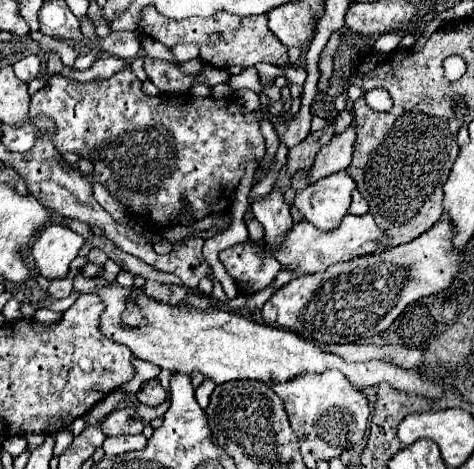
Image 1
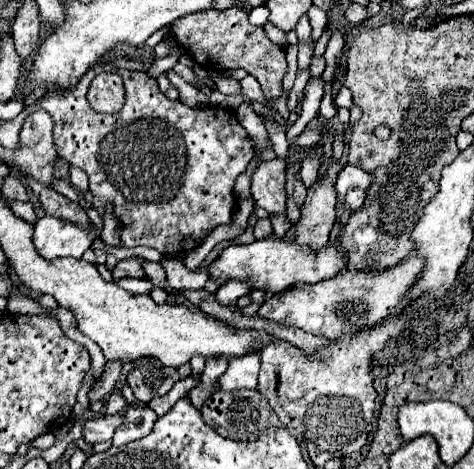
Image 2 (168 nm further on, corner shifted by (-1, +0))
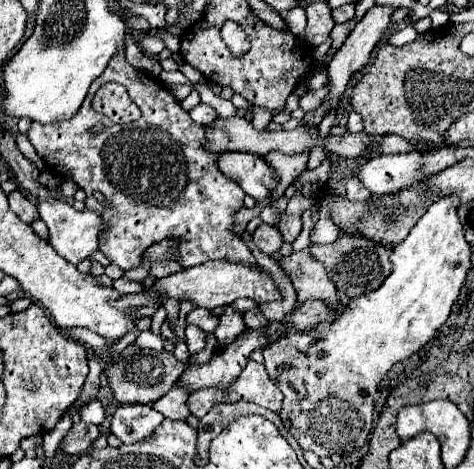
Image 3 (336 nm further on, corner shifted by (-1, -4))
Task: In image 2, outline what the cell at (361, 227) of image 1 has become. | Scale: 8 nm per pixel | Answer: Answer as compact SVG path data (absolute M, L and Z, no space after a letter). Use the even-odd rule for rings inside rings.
M269 236L265 240L255 240L253 244L239 244L229 246L221 252L221 256L207 266L209 278L217 280L219 284L227 284L227 280L239 280L251 286L251 290L263 290L267 294L283 292L285 288L291 288L297 282L315 284L321 280L327 280L335 276L339 270L345 268L345 254L341 248L325 246L319 252L303 250L297 246L297 242L283 242L279 236Z

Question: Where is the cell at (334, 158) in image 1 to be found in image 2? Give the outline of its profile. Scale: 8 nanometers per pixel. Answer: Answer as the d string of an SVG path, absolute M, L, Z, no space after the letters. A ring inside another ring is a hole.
M327 160L323 166L327 166L329 172L307 192L307 200L301 206L301 218L295 226L295 242L301 248L309 248L313 252L329 242L329 234L337 216L335 180L339 170L343 168L339 160Z

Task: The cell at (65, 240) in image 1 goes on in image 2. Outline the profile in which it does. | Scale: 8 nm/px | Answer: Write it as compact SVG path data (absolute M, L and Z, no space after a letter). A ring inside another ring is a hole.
M45 214L35 224L33 242L43 258L53 260L59 256L81 258L95 238L99 238L99 230L95 226L85 230L83 226L69 220Z

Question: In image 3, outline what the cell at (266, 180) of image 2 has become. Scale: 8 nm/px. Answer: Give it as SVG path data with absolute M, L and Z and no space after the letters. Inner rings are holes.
M223 152L219 156L219 168L223 168L227 176L237 180L245 194L253 196L257 202L267 200L279 184L279 176L271 168L271 164L255 154Z

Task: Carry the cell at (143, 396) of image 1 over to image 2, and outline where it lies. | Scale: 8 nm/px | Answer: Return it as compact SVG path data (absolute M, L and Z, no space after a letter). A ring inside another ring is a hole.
M135 360L133 370L127 374L127 384L131 386L135 398L147 404L157 396L165 396L175 382L187 378L189 374L189 364L183 364L183 368L163 368L159 360Z

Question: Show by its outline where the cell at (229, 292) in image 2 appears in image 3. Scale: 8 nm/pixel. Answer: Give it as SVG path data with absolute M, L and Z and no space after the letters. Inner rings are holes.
M225 306L223 314L219 316L219 326L215 330L215 338L219 340L219 344L231 344L231 340L237 338L243 330L243 314L233 306Z

